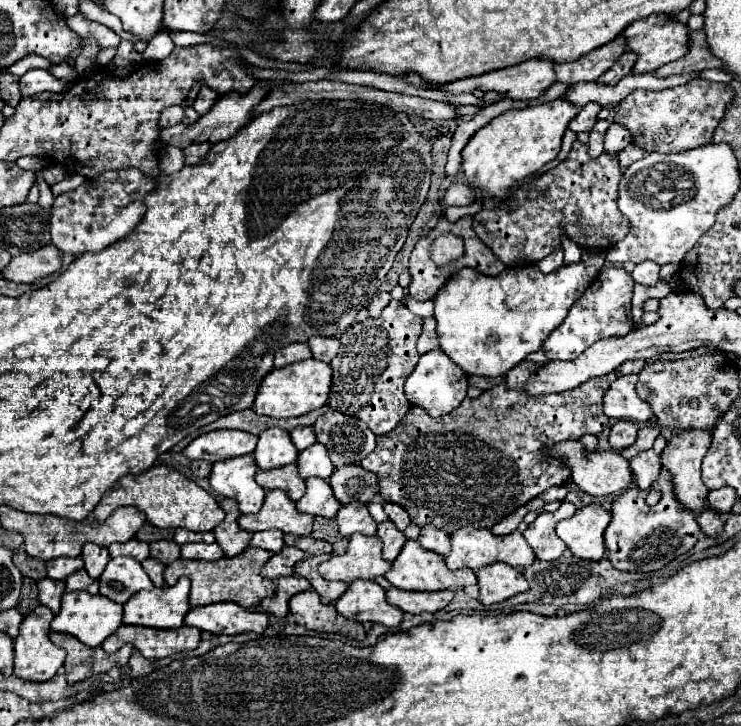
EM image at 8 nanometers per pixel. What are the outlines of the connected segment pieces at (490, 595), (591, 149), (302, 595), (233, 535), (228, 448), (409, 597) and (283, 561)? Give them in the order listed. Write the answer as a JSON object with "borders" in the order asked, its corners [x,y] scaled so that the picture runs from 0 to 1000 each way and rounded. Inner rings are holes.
{"borders":[[[[664,774],[645,785],[642,793],[648,810],[645,826],[650,832],[672,832],[713,813],[713,802],[704,788],[680,774]]],[[[799,179],[796,182],[796,196],[794,196],[794,212],[796,212],[796,218],[807,218],[812,212],[812,207],[815,207],[815,185]]],[[[424,813],[402,815],[397,824],[391,824],[389,837],[391,837],[391,846],[397,848],[397,854],[402,860],[413,862],[416,868],[462,873],[475,882],[491,882],[491,876],[494,876],[486,857],[470,854],[462,846],[456,846],[451,835],[435,832]]],[[[305,686],[297,697],[305,705],[305,713],[289,727],[291,747],[297,749],[297,755],[302,758],[305,766],[321,766],[327,758],[335,755],[340,736],[321,725],[321,711],[324,711],[321,691]]],[[[289,592],[267,601],[248,617],[248,628],[256,634],[278,634],[283,639],[305,631],[318,631],[343,623],[348,601],[327,592]]],[[[526,810],[521,813],[521,824],[526,832],[537,835],[545,843],[553,846],[572,846],[572,843],[591,843],[607,832],[613,824],[613,815],[596,813],[596,815],[551,815],[540,810]]],[[[383,752],[378,763],[370,763],[359,780],[354,782],[354,793],[364,796],[364,799],[375,799],[378,793],[394,793],[397,791],[397,780],[405,771],[413,771],[418,763],[402,758],[402,755],[391,755]]]]}

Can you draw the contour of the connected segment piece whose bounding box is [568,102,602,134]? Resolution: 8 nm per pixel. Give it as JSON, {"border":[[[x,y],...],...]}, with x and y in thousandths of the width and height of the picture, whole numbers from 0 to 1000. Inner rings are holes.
{"border":[[[796,140],[796,143],[791,143],[788,149],[783,149],[783,154],[780,154],[780,160],[767,171],[767,176],[772,179],[772,182],[796,182],[799,176],[802,176],[802,171],[804,171],[804,165],[807,165],[807,154],[810,154],[810,143],[804,143],[804,140]]]}

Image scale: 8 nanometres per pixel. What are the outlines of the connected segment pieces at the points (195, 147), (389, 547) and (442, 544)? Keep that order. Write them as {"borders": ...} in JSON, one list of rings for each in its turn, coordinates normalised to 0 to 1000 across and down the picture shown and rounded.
{"borders":[[[[273,196],[273,198],[256,198],[251,207],[248,207],[248,212],[251,212],[251,226],[267,226],[273,218],[278,218],[278,212],[281,212],[281,207],[283,207],[283,198],[281,196]]],[[[521,716],[521,719],[510,722],[510,741],[518,747],[518,758],[516,758],[518,769],[524,774],[532,774],[548,747],[548,738],[532,725],[532,719]]],[[[572,725],[567,730],[564,747],[567,747],[570,755],[583,758],[583,760],[591,760],[596,766],[602,766],[607,760],[607,738],[602,733],[591,730],[588,725]]]]}

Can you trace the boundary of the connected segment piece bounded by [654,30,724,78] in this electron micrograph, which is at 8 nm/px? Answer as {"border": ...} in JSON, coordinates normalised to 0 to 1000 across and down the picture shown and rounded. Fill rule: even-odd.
{"border":[[[947,41],[934,44],[931,50],[931,72],[912,83],[912,85],[901,85],[899,91],[888,94],[883,102],[885,105],[910,105],[910,102],[928,102],[928,99],[945,99],[945,96],[955,96],[955,94],[974,94],[977,85],[972,80],[964,80],[964,74],[958,74],[958,66],[953,63],[953,47]]]}

